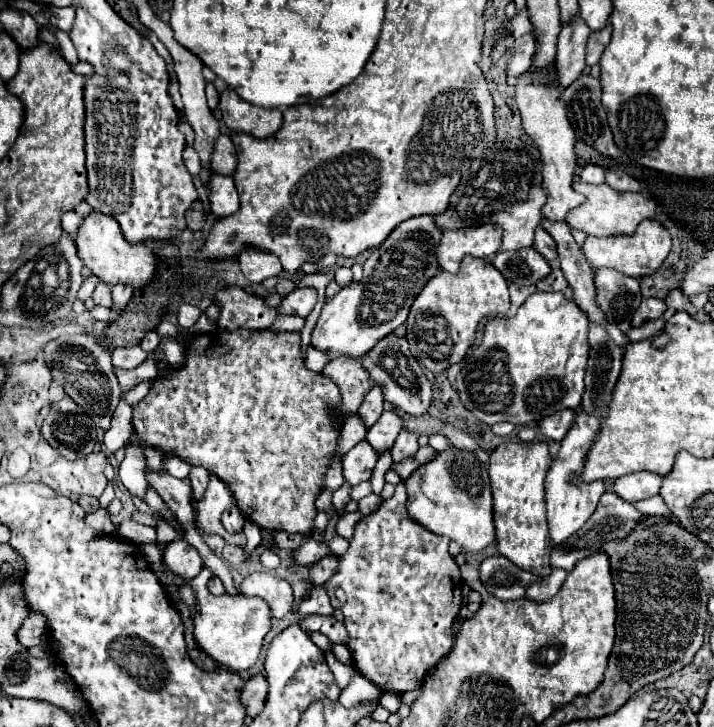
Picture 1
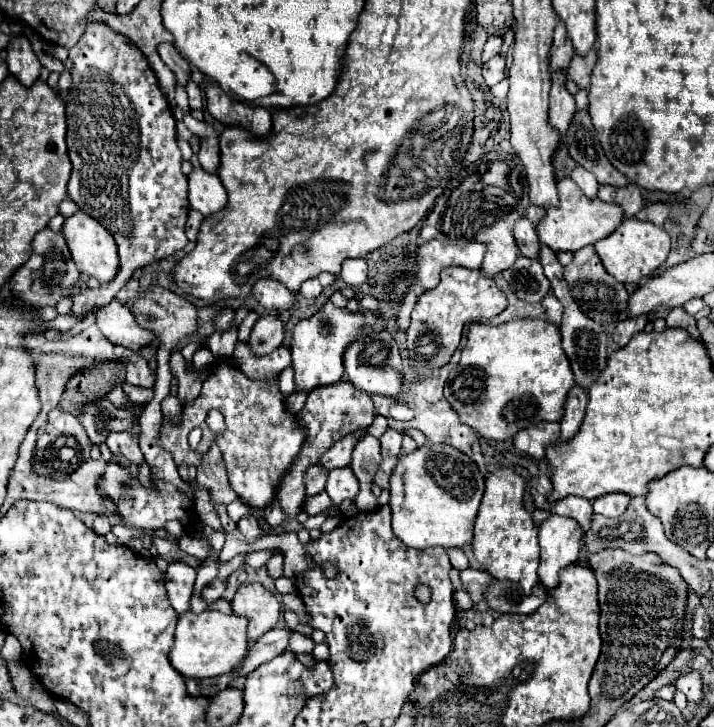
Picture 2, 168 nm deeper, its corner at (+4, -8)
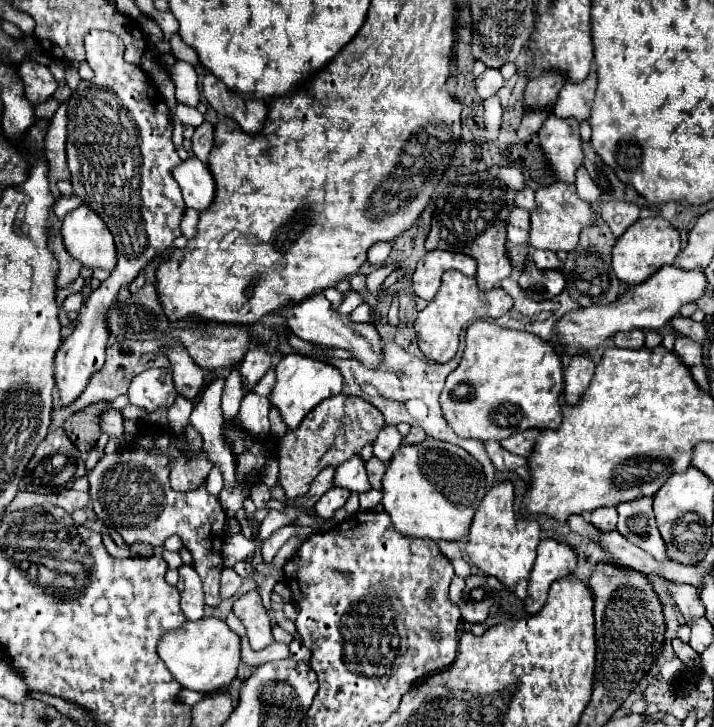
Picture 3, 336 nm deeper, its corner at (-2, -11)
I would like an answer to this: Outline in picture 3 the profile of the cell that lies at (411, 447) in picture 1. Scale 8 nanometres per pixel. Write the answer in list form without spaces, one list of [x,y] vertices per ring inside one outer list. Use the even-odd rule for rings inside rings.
[[[383,427],[379,431],[379,437],[373,443],[373,455],[381,461],[391,461],[391,455],[403,445],[403,437],[395,427]]]

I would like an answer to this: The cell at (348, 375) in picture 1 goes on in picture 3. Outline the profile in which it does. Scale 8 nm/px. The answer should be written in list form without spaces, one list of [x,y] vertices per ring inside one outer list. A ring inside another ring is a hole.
[[[335,395],[311,409],[303,423],[295,431],[287,431],[279,443],[279,483],[283,485],[289,499],[299,499],[307,495],[315,475],[327,465],[341,465],[351,455],[359,453],[365,443],[375,441],[377,433],[383,429],[383,415],[371,407],[363,397]]]

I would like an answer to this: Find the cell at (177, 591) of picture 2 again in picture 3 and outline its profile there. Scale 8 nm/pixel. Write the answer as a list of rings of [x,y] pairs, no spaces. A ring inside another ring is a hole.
[[[183,565],[179,569],[179,583],[177,589],[181,593],[181,609],[183,615],[189,621],[201,619],[203,617],[203,587],[201,587],[201,579],[197,575],[197,571],[193,569],[193,565]]]

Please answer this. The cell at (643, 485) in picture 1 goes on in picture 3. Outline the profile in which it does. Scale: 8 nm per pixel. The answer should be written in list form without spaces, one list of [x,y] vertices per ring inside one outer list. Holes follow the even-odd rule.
[[[601,507],[601,509],[591,511],[587,519],[589,519],[597,529],[601,529],[601,531],[611,531],[611,529],[615,529],[615,523],[617,523],[617,509],[615,509],[615,507]]]

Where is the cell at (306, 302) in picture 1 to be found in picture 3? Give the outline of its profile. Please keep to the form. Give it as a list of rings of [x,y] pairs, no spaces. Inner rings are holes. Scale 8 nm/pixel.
[[[259,343],[259,347],[251,347],[251,351],[245,353],[243,363],[241,363],[243,387],[251,391],[269,367],[271,367],[271,353],[267,351],[267,347],[263,343]]]

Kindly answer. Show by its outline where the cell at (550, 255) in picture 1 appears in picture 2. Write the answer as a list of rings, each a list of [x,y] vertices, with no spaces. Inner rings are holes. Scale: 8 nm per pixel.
[[[527,218],[517,220],[517,224],[513,226],[513,236],[515,236],[517,248],[519,248],[519,252],[521,252],[523,256],[527,256],[527,258],[537,258],[537,252],[539,252],[541,244],[537,242],[535,226],[533,226]]]

